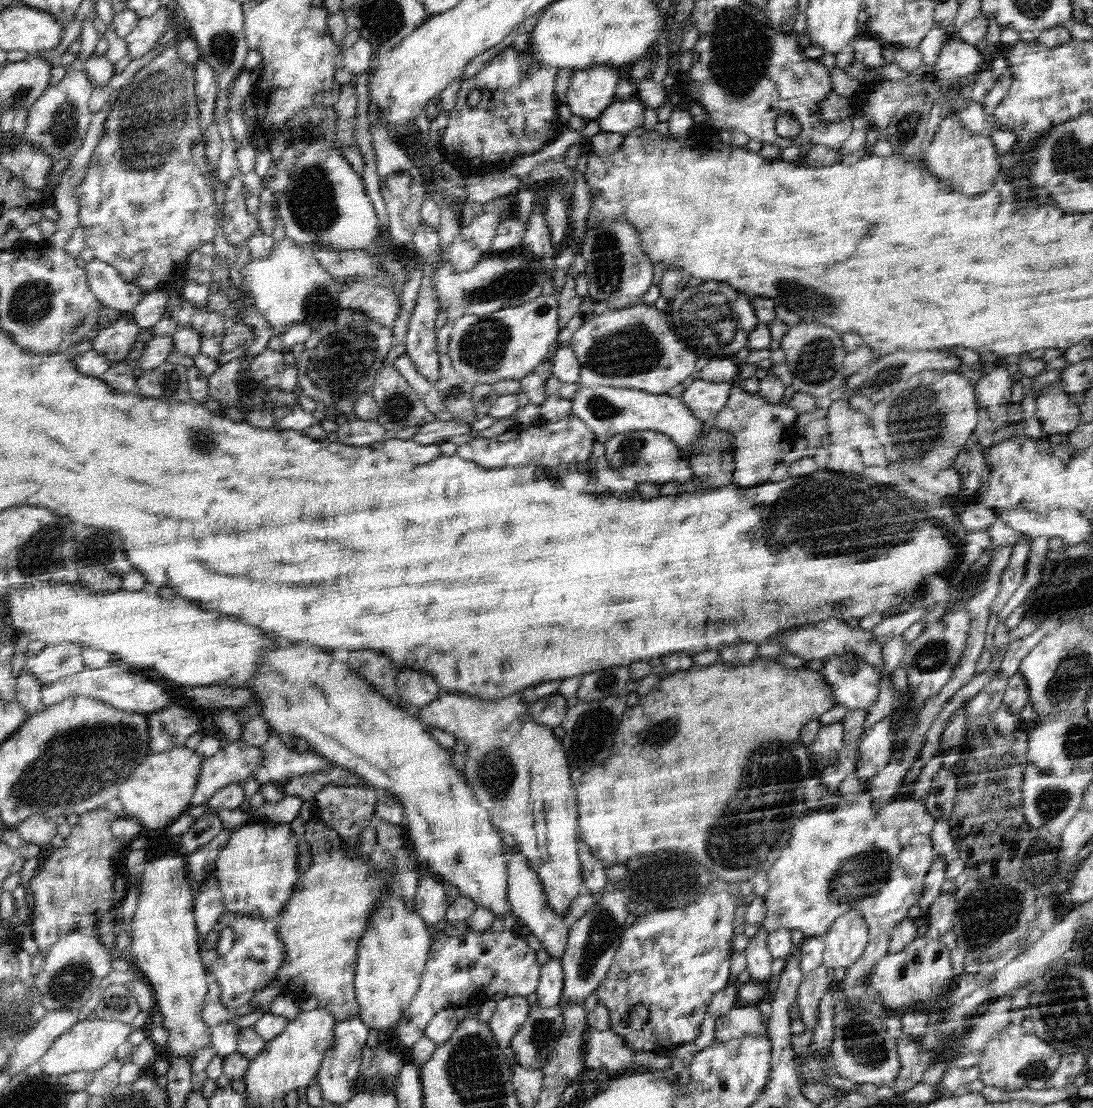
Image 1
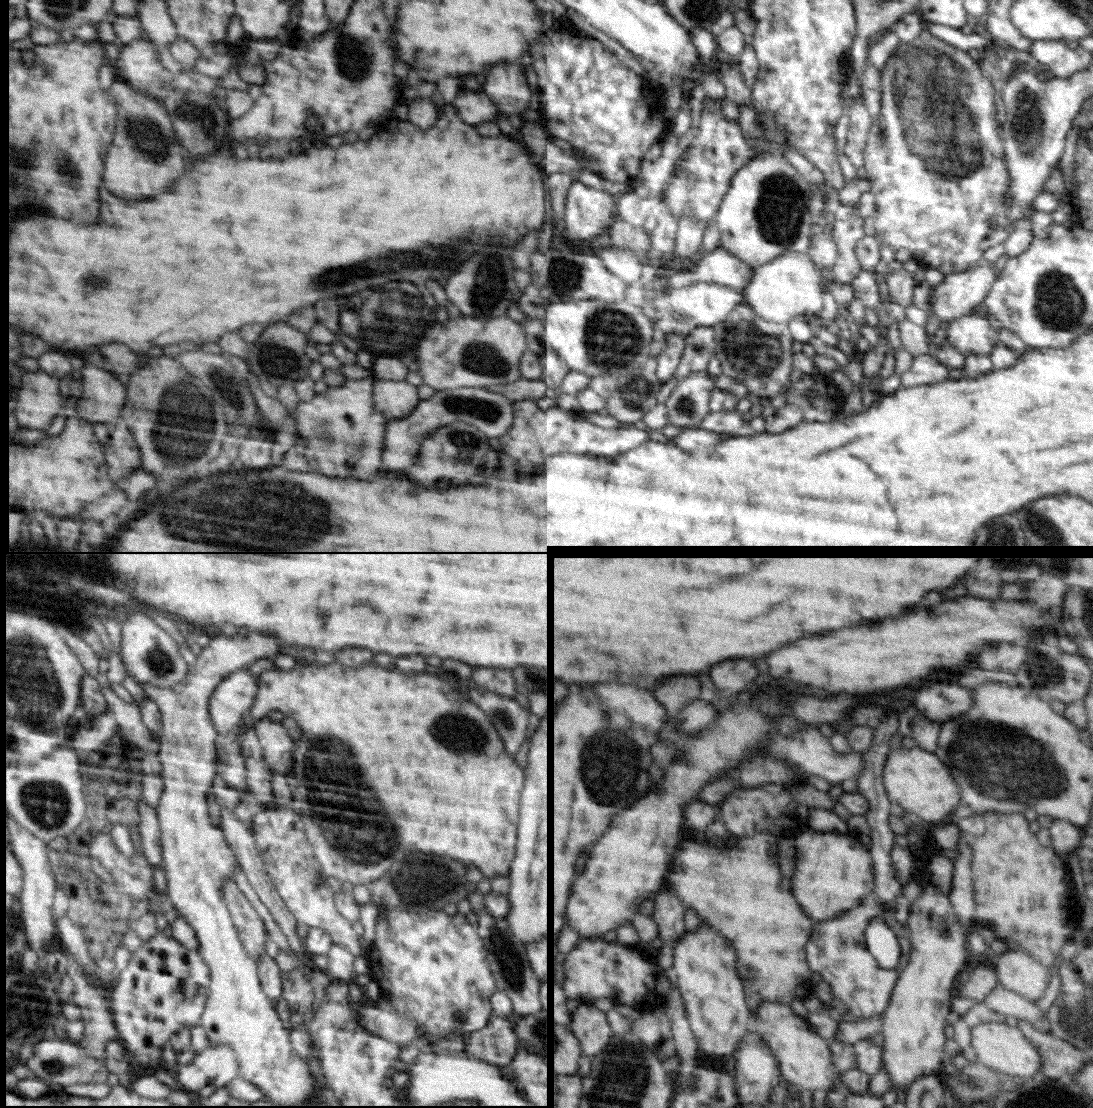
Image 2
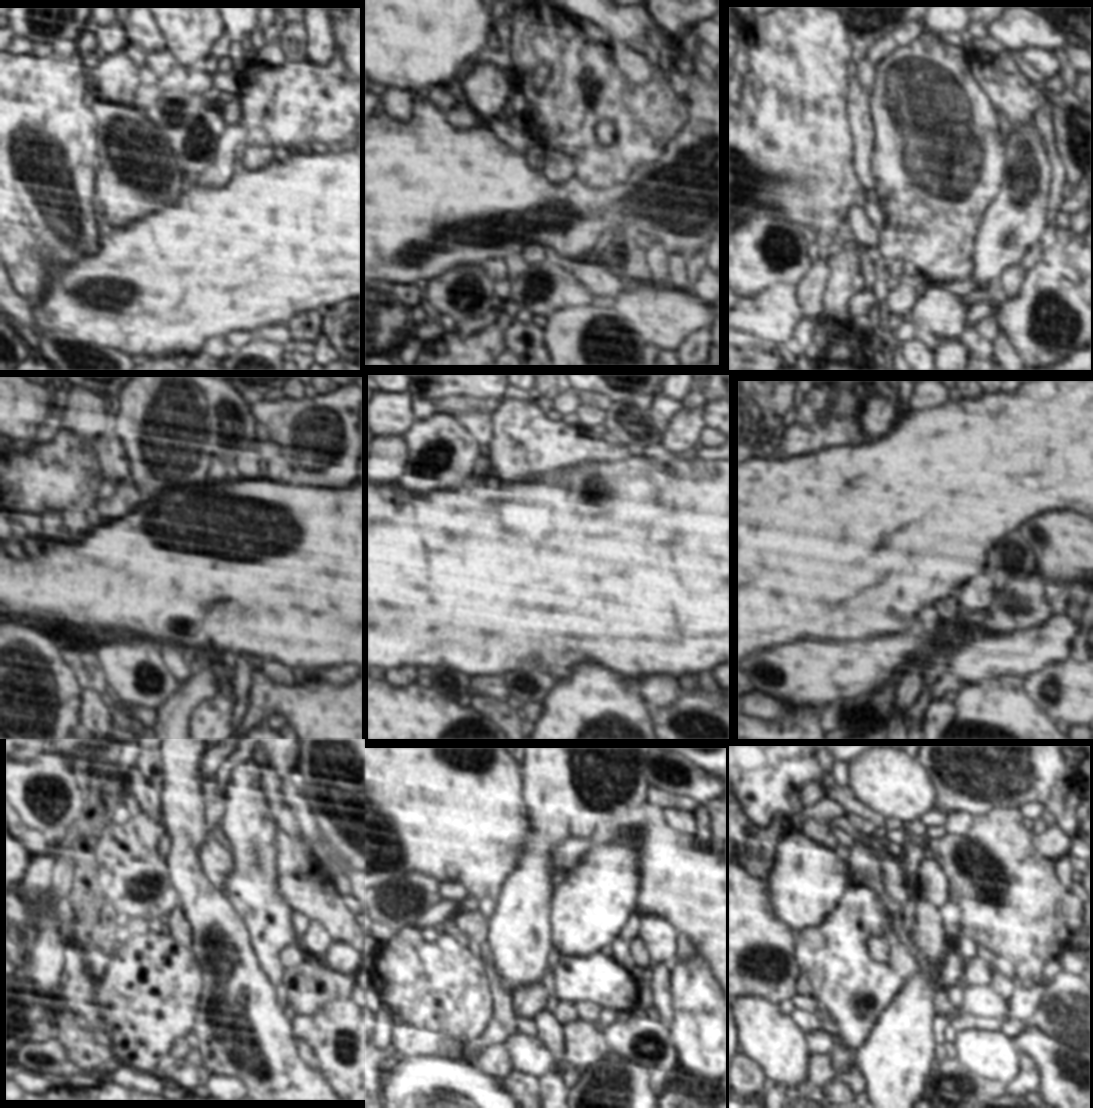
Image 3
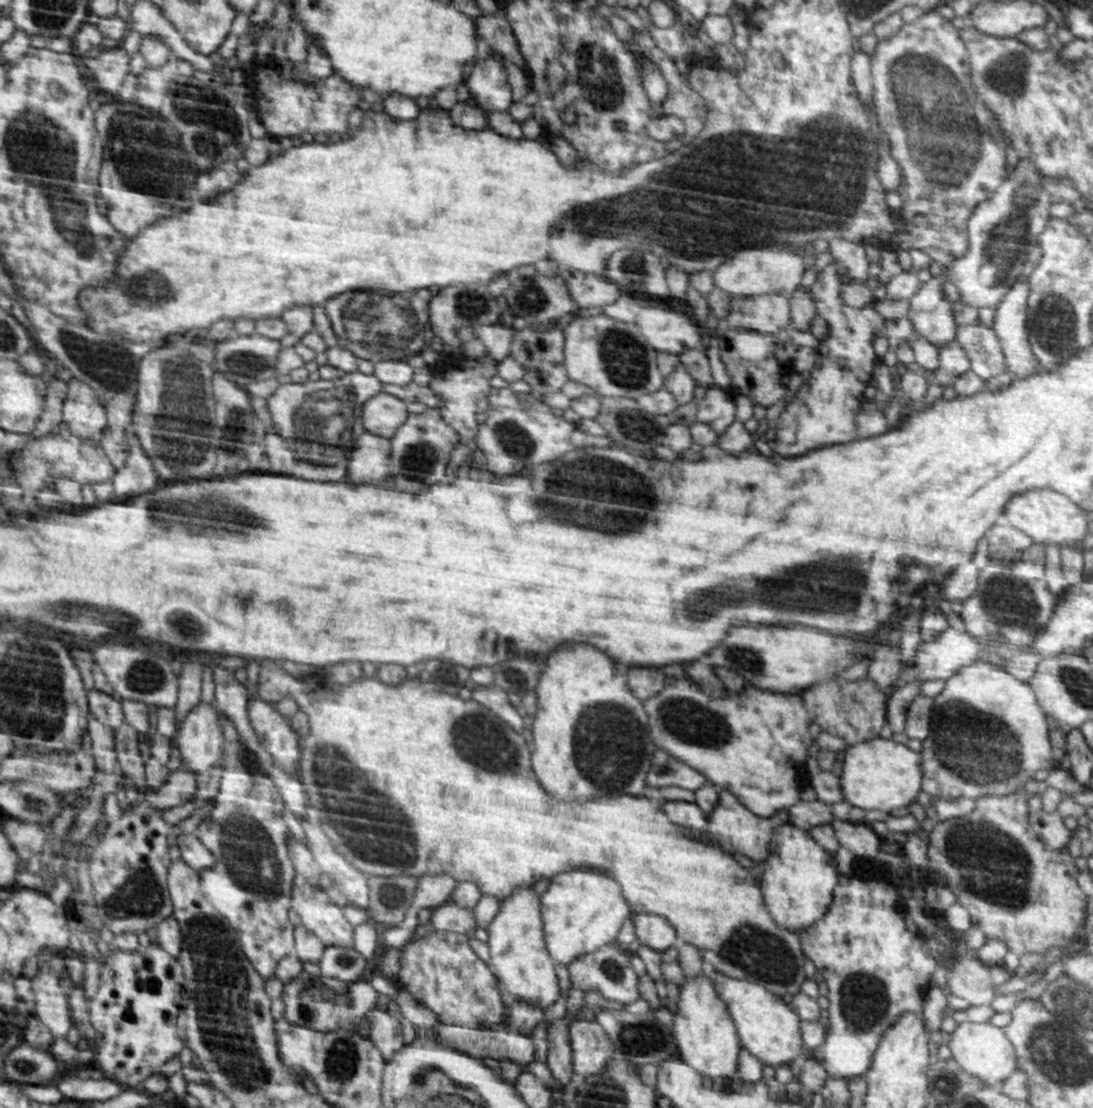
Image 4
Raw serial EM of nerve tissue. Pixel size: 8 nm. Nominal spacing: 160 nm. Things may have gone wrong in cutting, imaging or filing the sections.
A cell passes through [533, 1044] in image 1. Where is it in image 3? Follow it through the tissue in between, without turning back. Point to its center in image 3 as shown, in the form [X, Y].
[530, 1056]

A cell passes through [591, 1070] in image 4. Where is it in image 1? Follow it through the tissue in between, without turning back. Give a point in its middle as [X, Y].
[511, 1013]

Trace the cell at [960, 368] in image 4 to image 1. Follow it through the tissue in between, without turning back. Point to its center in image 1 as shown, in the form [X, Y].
[114, 343]

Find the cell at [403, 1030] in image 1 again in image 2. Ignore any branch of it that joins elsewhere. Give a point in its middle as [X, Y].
[597, 968]

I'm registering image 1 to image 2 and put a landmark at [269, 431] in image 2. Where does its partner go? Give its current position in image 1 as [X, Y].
[831, 434]

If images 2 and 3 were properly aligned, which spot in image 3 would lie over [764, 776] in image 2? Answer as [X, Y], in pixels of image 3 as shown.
[754, 780]

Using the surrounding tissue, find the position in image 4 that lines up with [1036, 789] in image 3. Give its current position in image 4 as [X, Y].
[1039, 782]

